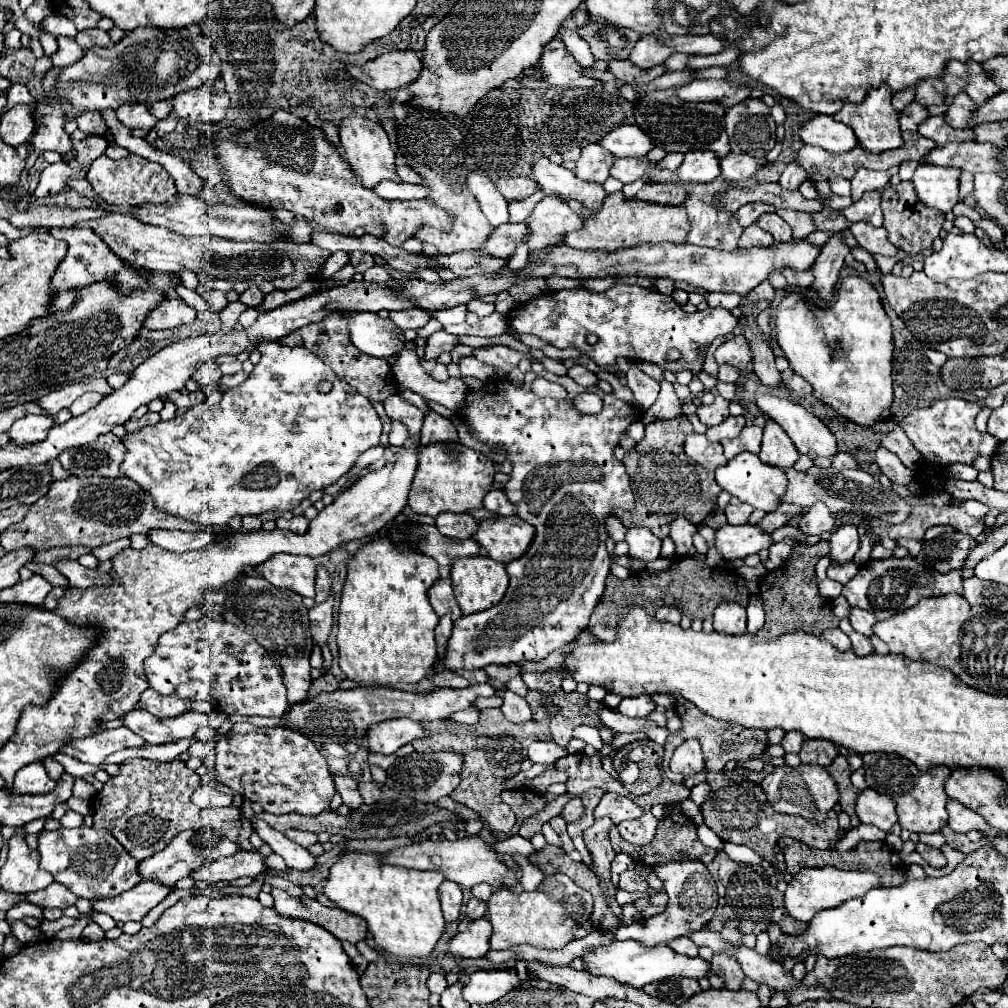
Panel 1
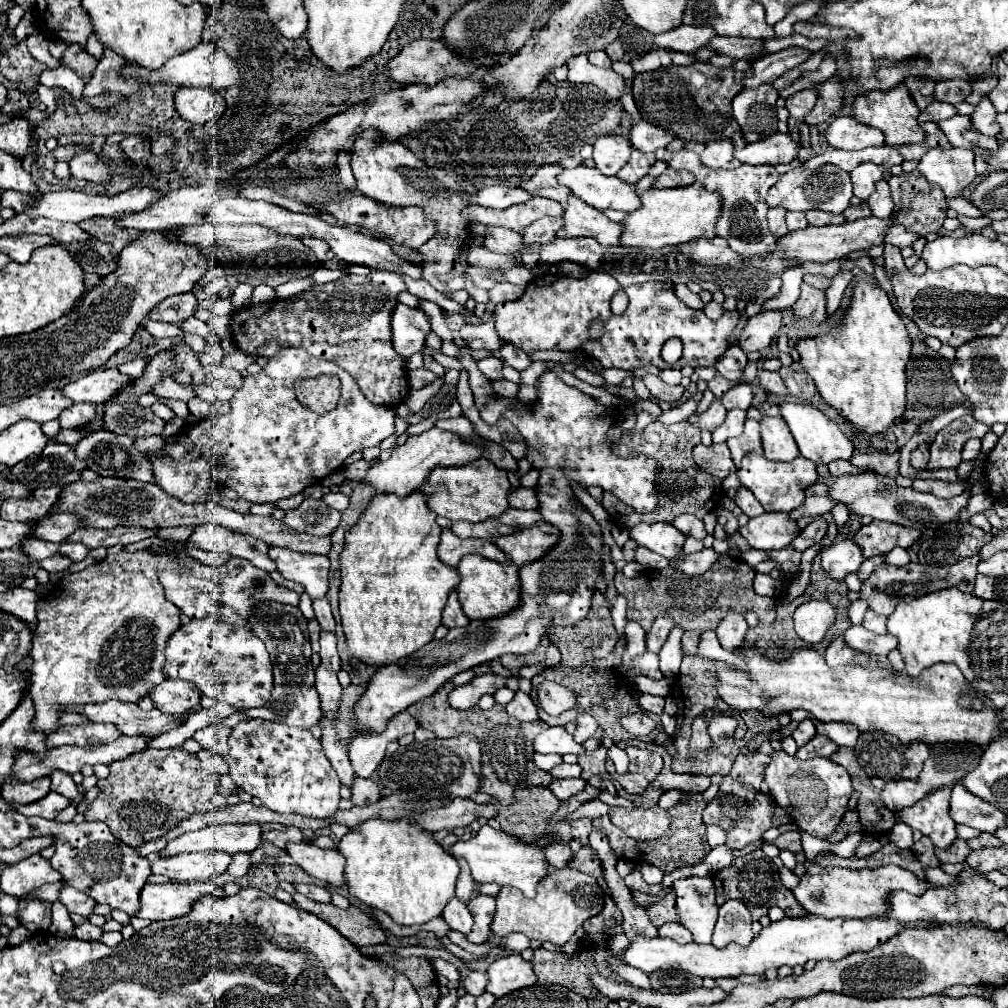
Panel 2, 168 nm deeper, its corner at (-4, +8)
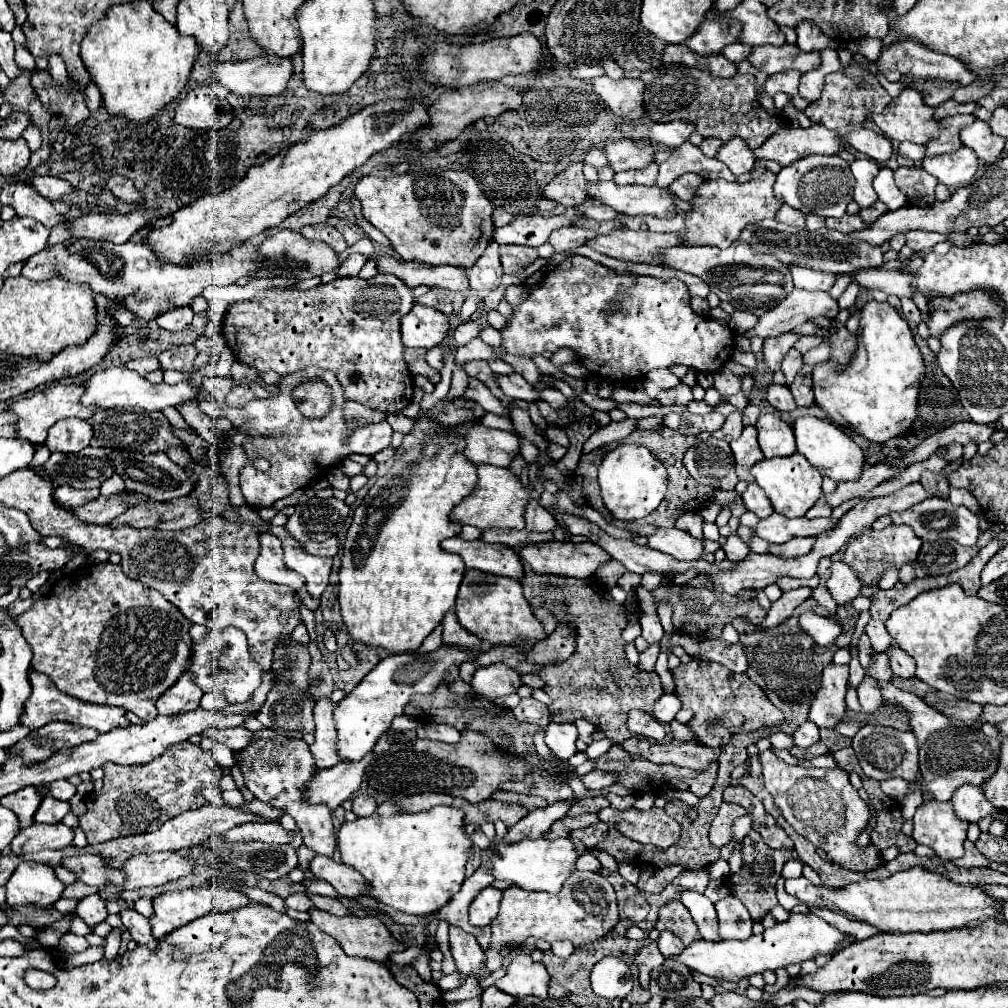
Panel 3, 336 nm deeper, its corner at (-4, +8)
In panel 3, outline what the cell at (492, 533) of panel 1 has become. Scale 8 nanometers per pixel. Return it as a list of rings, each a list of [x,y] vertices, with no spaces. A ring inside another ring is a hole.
[[[549,541],[539,545],[525,545],[519,553],[521,561],[527,563],[535,573],[551,573],[575,579],[593,577],[595,571],[611,559],[595,543],[567,543],[567,541]]]

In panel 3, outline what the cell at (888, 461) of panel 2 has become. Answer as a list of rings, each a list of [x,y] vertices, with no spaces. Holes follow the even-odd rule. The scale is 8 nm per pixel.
[[[961,421],[961,423],[955,423],[931,437],[927,437],[915,451],[911,451],[907,457],[903,459],[893,459],[891,463],[897,467],[901,465],[901,469],[905,465],[911,465],[911,463],[917,463],[917,461],[923,461],[927,459],[935,449],[947,445],[947,443],[961,443],[961,445],[967,445],[971,441],[975,443],[983,443],[983,441],[989,441],[991,435],[997,431],[997,423],[987,423],[987,425],[977,425],[973,421]]]

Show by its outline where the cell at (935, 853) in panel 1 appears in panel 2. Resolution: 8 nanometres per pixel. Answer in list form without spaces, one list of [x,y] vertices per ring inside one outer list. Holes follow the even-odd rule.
[[[955,839],[947,849],[935,849],[935,855],[943,863],[959,863],[959,861],[965,861],[969,851],[971,849],[963,839]]]

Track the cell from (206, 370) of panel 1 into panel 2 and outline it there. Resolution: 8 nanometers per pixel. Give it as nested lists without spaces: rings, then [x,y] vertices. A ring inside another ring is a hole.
[[[223,365],[219,367],[203,367],[205,371],[205,383],[215,389],[217,399],[231,399],[233,393],[243,385],[243,377],[235,369],[227,369]]]

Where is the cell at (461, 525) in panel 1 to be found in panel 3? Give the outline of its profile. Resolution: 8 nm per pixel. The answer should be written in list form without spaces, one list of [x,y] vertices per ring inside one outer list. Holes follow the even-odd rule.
[[[489,529],[489,531],[483,533],[483,539],[481,541],[501,543],[501,545],[507,545],[513,551],[519,553],[519,549],[525,547],[525,545],[531,545],[531,543],[547,543],[551,539],[555,539],[553,537],[553,531],[535,533],[535,531],[527,531],[527,529],[521,529],[521,531],[515,531],[515,529]]]

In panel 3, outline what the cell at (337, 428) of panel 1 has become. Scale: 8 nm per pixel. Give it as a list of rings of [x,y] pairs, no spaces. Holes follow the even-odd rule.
[[[309,367],[303,373],[319,373],[319,379],[323,379],[335,391],[335,403],[325,417],[307,419],[305,415],[299,413],[297,405],[293,403],[291,391],[295,389],[297,379],[301,379],[299,373],[293,373],[293,375],[287,375],[281,379],[279,395],[271,395],[267,399],[255,399],[255,401],[247,403],[247,407],[245,407],[249,419],[243,425],[243,429],[251,437],[243,445],[245,453],[247,453],[249,461],[267,459],[271,463],[271,467],[267,471],[259,471],[251,465],[245,465],[241,469],[241,493],[253,509],[271,507],[275,501],[305,487],[313,479],[321,479],[327,469],[331,469],[335,463],[339,463],[341,459],[345,459],[351,453],[375,455],[381,449],[389,447],[389,443],[391,443],[393,429],[389,427],[387,421],[357,429],[353,435],[349,435],[351,441],[345,443],[343,439],[347,437],[347,423],[341,413],[345,397],[343,397],[343,389],[339,387],[339,381],[335,379],[335,375],[331,375],[331,371],[323,371],[319,367]]]

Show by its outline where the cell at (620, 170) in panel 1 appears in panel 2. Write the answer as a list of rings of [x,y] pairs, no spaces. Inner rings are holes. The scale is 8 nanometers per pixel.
[[[633,149],[627,165],[617,173],[617,177],[627,181],[627,183],[637,183],[641,177],[647,175],[649,167],[651,167],[651,157],[647,157],[645,153]]]

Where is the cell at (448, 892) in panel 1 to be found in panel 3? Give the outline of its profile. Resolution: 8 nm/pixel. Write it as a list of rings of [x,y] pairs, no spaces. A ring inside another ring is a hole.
[[[449,927],[449,951],[461,979],[475,977],[475,981],[479,983],[491,973],[485,967],[485,953],[479,947],[477,939],[459,927]]]

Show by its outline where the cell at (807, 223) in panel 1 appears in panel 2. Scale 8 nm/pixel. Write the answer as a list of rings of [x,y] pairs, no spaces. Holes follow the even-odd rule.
[[[805,211],[807,215],[807,223],[809,225],[835,225],[835,223],[843,223],[845,217],[843,215],[831,215],[831,213],[823,213],[823,211]]]

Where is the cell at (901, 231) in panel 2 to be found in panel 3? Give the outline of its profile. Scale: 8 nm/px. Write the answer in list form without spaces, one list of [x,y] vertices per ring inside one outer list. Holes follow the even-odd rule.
[[[909,231],[907,233],[907,245],[913,251],[923,251],[923,249],[931,249],[933,245],[937,245],[939,241],[945,241],[947,237],[939,235],[939,233],[929,233],[929,231]]]

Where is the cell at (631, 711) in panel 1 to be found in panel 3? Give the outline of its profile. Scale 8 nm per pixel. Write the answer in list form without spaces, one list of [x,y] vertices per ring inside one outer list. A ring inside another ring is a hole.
[[[663,695],[657,703],[655,703],[655,719],[661,723],[671,723],[677,715],[677,711],[681,709],[681,701],[675,695]]]

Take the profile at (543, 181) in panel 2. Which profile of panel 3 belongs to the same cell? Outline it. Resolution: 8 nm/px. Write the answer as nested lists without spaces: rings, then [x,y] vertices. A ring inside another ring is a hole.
[[[583,163],[571,165],[567,171],[559,173],[543,191],[547,199],[557,201],[563,207],[577,207],[585,203],[587,197],[587,181],[583,177]]]

